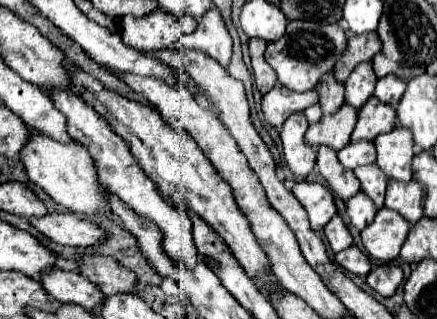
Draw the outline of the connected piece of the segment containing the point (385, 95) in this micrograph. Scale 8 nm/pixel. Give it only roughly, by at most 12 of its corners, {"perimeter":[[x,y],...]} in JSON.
{"perimeter":[[396,74],[378,80],[374,96],[398,106],[406,84]]}

